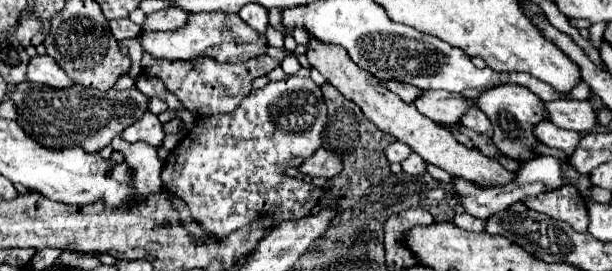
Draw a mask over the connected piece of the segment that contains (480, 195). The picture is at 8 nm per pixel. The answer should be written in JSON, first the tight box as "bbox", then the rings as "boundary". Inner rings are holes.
{"bbox":[453,178,545,220],"boundary":[[[453,178],[453,184],[461,196],[463,210],[481,220],[487,220],[489,216],[507,210],[519,200],[545,192],[545,184],[507,184],[499,188],[479,188],[463,178]]]}

